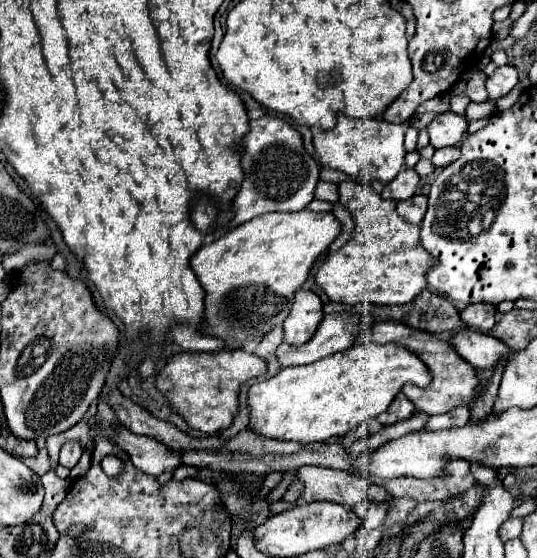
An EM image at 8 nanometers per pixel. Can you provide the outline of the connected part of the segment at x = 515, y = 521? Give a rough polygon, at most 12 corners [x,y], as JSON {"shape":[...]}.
{"shape":[[521,518],[501,524],[501,540],[513,540],[521,534]]}

